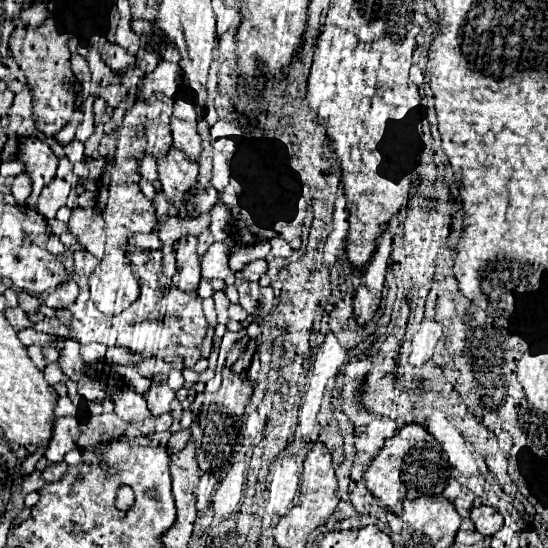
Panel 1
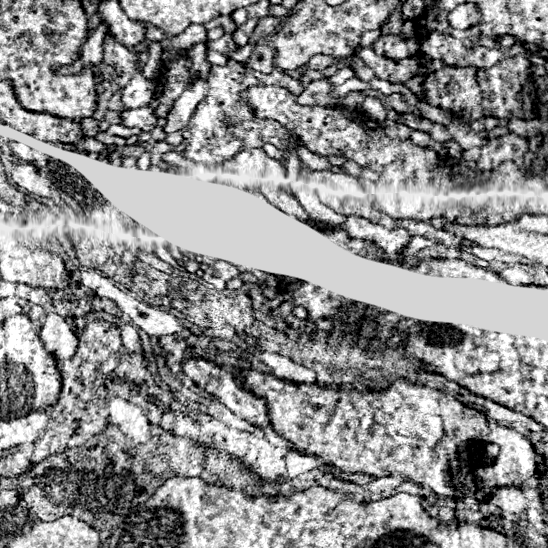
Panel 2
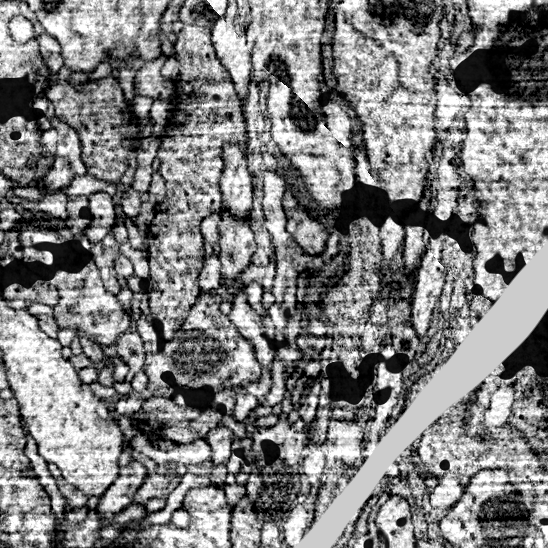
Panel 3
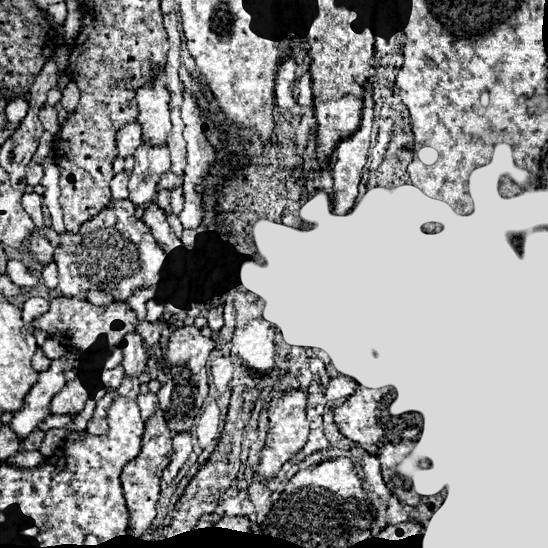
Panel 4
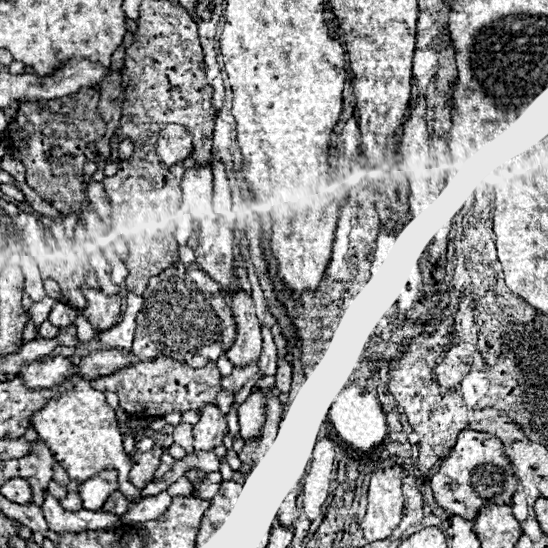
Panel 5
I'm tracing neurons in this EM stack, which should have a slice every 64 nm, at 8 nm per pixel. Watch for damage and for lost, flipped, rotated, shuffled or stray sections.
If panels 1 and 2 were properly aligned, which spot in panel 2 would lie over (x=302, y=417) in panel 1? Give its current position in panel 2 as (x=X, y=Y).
(x=97, y=275)

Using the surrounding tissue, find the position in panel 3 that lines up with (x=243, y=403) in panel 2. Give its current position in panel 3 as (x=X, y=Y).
(x=434, y=275)

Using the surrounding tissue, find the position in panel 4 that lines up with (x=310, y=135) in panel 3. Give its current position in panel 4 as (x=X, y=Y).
(x=228, y=46)

